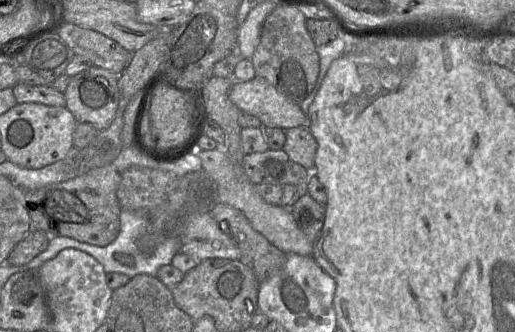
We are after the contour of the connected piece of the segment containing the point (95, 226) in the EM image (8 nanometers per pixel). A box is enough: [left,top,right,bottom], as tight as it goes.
[24,163,121,246]

